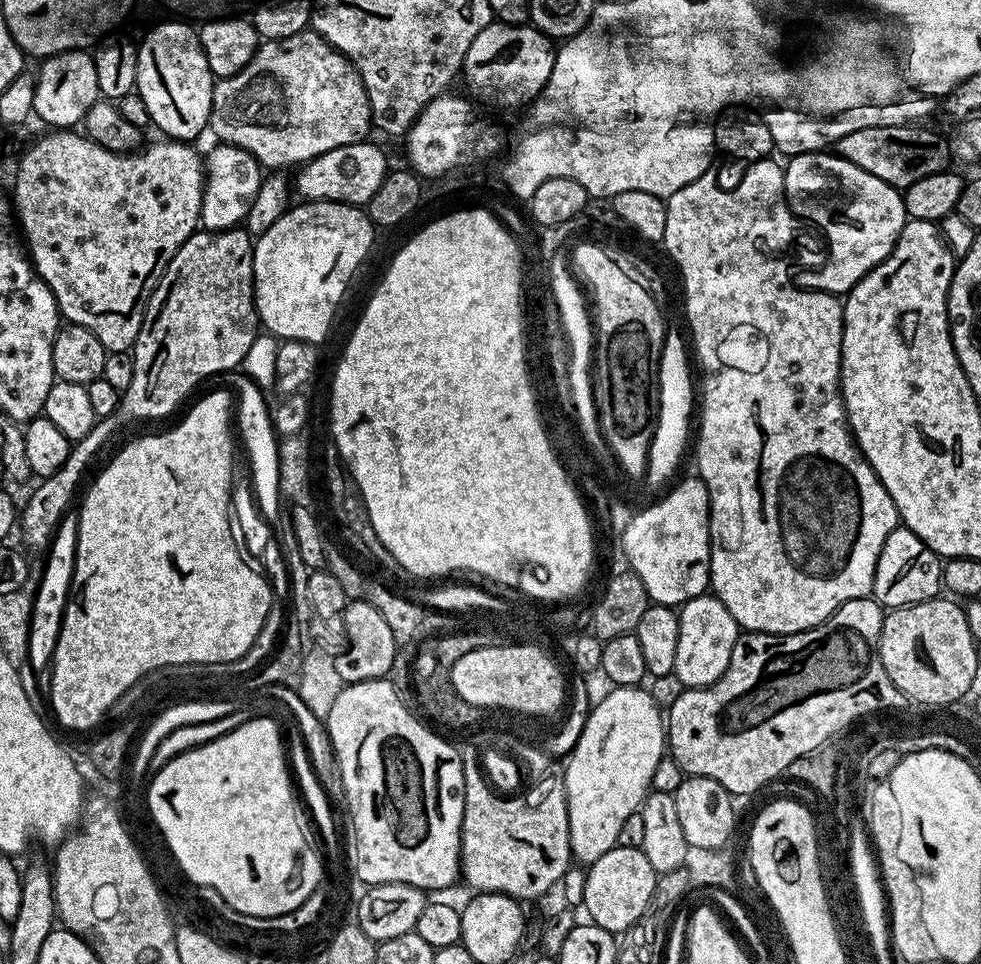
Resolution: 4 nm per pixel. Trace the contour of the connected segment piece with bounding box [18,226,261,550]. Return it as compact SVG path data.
M243 227L227 228L225 232L197 230L170 258L158 286L152 292L144 311L144 321L138 330L138 338L132 345L134 362L134 382L119 397L119 408L110 416L97 419L96 425L86 434L86 438L75 441L69 447L66 462L54 475L45 476L33 487L30 500L18 512L18 532L32 548L47 549L56 535L60 521L69 511L68 503L88 468L88 463L96 456L96 451L112 436L119 424L131 420L156 420L168 416L203 380L216 376L219 372L239 369L246 358L246 350L254 342L261 327L256 315L256 283L254 282L253 237Z

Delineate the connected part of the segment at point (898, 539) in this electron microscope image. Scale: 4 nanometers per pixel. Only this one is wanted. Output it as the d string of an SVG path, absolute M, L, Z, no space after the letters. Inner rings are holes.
M898 526L886 538L882 554L878 554L878 566L874 570L871 595L881 608L891 610L909 607L939 597L942 592L942 560L918 534L909 528Z

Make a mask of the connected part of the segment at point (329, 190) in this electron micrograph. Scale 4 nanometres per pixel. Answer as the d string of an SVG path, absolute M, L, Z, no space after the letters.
M361 142L350 146L338 146L338 150L330 150L318 158L308 161L294 176L295 191L301 192L308 202L318 200L335 200L337 204L353 206L367 205L368 201L378 194L378 186L388 177L390 165L384 152L373 142Z

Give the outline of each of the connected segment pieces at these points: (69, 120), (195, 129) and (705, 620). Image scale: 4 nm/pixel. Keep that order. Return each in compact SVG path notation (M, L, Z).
M72 48L69 52L59 52L43 61L40 72L35 73L32 111L56 130L72 130L83 121L86 110L101 99L98 86L98 70L94 70L92 52Z
M168 20L165 24L156 24L148 33L144 36L144 41L139 41L136 57L138 58L138 70L136 71L136 86L134 91L140 95L142 102L146 102L146 110L148 111L149 121L169 140L179 140L181 142L192 142L195 141L195 136L200 131L205 131L208 128L208 119L210 118L210 106L212 105L212 86L214 83L214 77L210 66L206 62L206 54L202 50L200 45L200 38L195 27L191 28L188 24L183 24L180 20Z
M714 594L695 596L681 605L679 618L679 638L673 677L684 688L698 688L712 685L726 670L733 654L734 642L740 633L737 620L720 599Z

